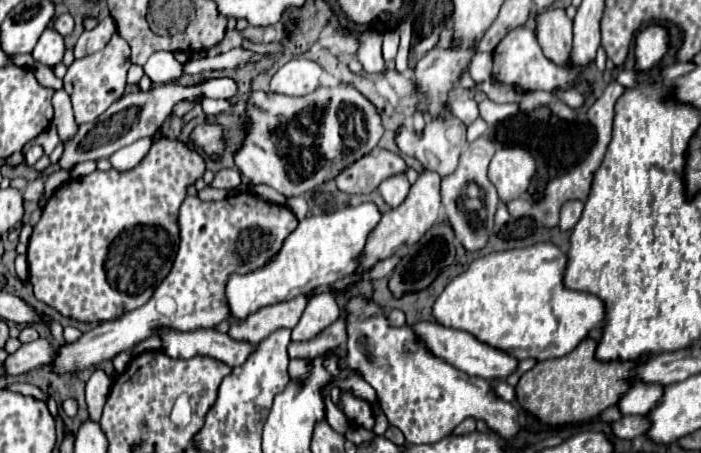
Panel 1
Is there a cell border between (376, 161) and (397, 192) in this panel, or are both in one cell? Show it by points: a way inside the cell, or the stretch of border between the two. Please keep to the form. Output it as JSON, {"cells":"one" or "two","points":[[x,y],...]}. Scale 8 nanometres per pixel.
{"cells":"two","points":[[377,193],[378,187],[383,183],[383,180],[387,180],[387,178],[391,178],[391,176],[396,176],[405,173]]}

